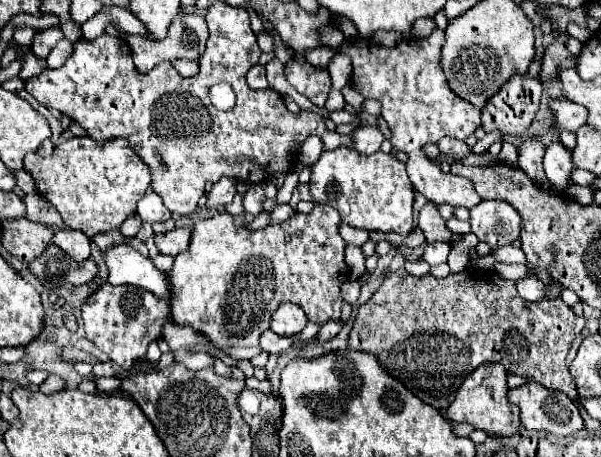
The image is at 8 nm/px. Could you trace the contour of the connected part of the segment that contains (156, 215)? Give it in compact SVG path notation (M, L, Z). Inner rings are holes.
M147 191L143 195L143 199L137 203L137 215L145 221L145 223L163 223L171 217L169 209L163 205L161 197L155 195L153 191Z

